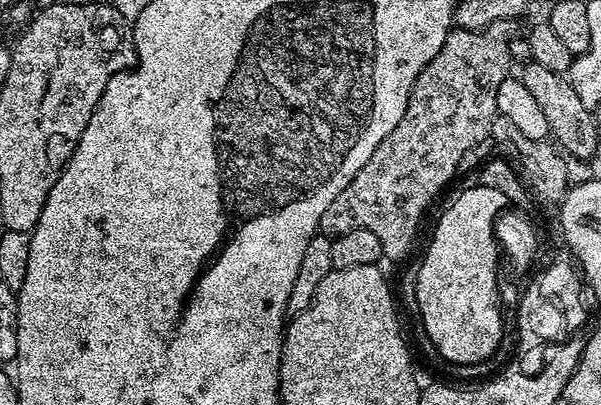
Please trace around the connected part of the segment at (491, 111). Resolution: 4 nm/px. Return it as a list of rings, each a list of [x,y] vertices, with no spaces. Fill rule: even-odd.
[[[455,27],[446,35],[444,38],[444,46],[440,46],[436,58],[432,58],[432,62],[428,62],[428,66],[424,66],[424,70],[420,70],[420,74],[416,78],[412,90],[408,93],[404,118],[400,118],[400,122],[396,122],[392,134],[388,134],[388,138],[384,138],[380,142],[380,146],[376,146],[372,150],[372,158],[368,158],[368,162],[364,162],[364,166],[360,166],[356,178],[352,178],[352,182],[348,182],[348,186],[344,186],[344,190],[340,190],[340,194],[336,194],[336,198],[332,198],[332,203],[329,204],[328,210],[324,210],[324,214],[320,214],[318,230],[321,235],[333,238],[340,234],[348,234],[348,230],[372,230],[372,234],[376,234],[376,238],[380,238],[382,255],[387,261],[389,259],[402,260],[409,254],[410,247],[413,246],[414,239],[418,236],[418,227],[422,224],[422,215],[429,210],[430,203],[445,190],[446,183],[457,174],[458,167],[462,164],[462,159],[464,159],[477,144],[487,143],[488,137],[490,136],[492,122],[494,117],[498,115],[496,90],[500,86],[500,82],[504,82],[511,75],[510,70],[512,70],[512,63],[508,54],[509,42],[507,33],[504,34],[498,31],[502,30],[495,30],[493,27],[489,27],[482,29],[481,32],[477,32],[476,30]]]

